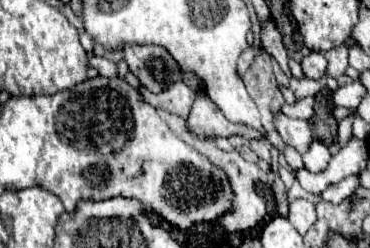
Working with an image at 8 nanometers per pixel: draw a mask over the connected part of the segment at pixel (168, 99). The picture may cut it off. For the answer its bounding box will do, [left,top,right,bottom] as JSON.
[141,81,197,119]

